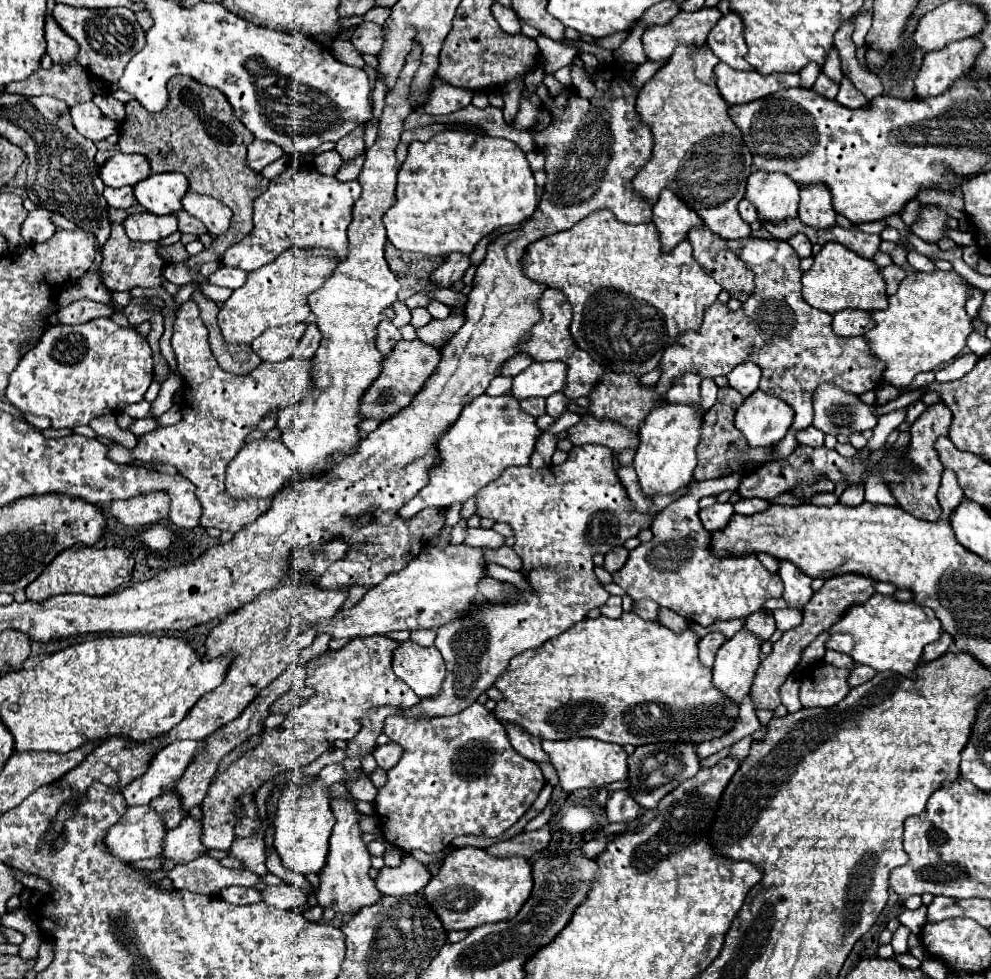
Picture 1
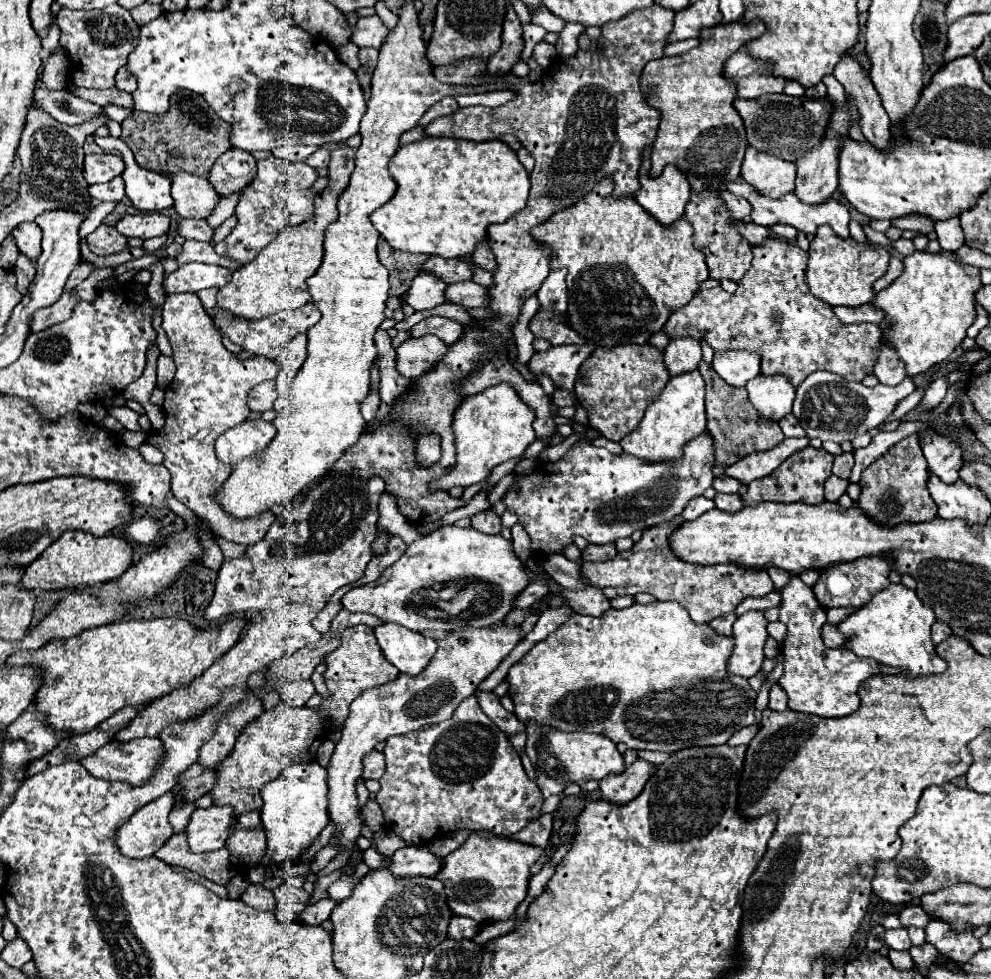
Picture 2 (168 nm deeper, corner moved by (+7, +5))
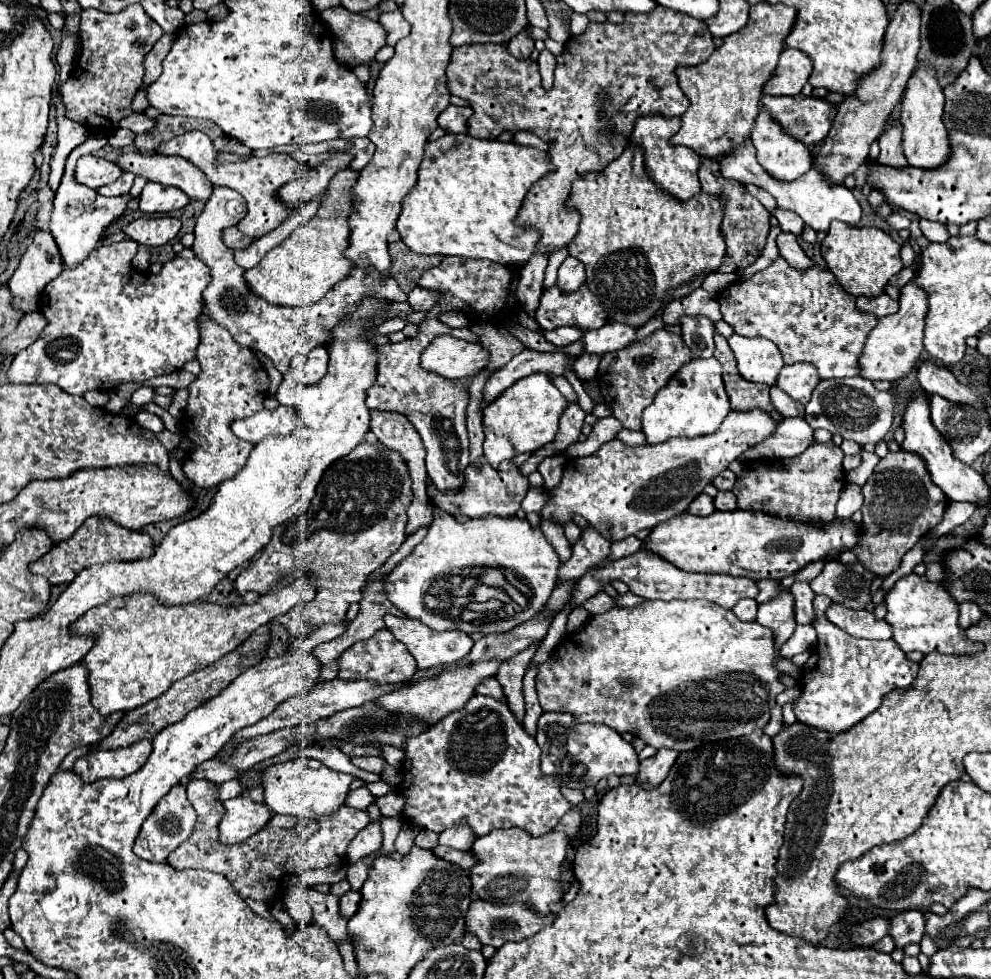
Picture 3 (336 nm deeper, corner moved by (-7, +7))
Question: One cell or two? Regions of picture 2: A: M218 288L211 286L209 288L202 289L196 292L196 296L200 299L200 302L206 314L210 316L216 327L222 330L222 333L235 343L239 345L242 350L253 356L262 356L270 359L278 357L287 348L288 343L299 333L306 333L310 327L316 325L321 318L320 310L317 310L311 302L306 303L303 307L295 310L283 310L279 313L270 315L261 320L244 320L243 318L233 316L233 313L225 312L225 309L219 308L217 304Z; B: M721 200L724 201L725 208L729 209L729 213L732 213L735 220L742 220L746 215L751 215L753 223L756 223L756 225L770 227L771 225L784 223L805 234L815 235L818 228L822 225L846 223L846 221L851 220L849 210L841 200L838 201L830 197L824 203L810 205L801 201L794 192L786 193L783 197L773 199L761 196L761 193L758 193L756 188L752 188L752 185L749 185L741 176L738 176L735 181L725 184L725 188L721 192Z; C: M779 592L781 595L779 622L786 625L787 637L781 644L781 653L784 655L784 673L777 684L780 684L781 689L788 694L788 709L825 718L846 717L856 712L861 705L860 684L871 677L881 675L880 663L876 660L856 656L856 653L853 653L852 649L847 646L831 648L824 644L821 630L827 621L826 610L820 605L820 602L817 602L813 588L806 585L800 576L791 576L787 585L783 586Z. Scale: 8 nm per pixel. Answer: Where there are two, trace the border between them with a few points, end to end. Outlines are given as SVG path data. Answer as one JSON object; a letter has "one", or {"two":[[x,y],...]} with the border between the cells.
{"A":"one","B":{"two":[[724,189],[742,196],[751,205],[751,214]]},"C":"one"}

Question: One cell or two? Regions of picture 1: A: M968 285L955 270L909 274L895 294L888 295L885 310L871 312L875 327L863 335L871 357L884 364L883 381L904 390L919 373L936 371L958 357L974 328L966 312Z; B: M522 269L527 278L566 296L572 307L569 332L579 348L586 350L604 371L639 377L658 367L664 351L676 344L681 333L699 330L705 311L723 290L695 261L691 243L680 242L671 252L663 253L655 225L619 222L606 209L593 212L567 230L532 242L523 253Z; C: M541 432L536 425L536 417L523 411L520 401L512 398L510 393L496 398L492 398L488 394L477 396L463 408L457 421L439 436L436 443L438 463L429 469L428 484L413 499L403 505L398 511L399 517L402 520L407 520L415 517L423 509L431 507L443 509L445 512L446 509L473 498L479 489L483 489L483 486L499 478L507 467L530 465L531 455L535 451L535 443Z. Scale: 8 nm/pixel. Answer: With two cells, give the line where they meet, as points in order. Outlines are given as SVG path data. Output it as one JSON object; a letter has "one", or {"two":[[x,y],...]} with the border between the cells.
{"A":"one","B":"one","C":"one"}

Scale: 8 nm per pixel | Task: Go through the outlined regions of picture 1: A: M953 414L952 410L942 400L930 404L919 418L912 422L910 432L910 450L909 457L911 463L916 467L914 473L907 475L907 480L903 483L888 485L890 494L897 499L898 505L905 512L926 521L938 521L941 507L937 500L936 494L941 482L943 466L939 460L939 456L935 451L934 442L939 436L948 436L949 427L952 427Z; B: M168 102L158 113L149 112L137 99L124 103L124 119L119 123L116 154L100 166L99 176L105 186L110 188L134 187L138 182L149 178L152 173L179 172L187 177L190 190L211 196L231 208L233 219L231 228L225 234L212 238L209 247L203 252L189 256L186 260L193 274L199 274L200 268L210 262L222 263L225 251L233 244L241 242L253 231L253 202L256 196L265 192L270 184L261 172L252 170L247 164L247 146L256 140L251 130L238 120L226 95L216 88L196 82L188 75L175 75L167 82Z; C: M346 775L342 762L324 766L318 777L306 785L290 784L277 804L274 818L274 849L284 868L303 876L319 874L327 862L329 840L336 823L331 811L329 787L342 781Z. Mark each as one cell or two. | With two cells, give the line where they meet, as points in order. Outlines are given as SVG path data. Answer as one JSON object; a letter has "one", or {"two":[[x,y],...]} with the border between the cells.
{"A":"one","B":{"two":[[117,150],[125,153],[140,153],[147,159],[152,172]]},"C":"one"}

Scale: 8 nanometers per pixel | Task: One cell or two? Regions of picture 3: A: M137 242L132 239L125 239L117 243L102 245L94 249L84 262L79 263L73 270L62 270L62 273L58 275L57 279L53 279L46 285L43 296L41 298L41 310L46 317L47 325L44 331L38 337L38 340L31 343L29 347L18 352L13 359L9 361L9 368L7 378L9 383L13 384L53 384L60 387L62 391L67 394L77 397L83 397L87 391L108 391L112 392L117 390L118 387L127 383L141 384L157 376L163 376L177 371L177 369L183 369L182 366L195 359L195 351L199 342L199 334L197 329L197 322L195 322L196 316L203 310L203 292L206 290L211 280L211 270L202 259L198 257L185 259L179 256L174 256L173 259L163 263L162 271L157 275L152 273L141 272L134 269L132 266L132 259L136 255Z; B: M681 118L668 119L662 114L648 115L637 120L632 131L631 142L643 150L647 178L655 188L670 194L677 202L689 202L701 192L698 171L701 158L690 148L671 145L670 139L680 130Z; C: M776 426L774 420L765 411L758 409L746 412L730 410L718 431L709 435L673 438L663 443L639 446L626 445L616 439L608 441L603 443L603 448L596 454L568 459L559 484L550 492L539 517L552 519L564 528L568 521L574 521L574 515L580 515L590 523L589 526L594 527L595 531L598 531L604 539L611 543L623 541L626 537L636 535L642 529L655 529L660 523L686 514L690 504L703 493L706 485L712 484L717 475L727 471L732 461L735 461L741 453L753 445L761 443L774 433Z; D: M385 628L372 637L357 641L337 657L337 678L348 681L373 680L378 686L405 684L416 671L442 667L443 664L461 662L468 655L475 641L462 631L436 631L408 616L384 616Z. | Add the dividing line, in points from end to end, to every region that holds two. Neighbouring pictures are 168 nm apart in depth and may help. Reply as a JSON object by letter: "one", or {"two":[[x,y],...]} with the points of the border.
{"A":"one","B":"one","C":"one","D":{"two":[[385,628],[404,645],[419,669]]}}

